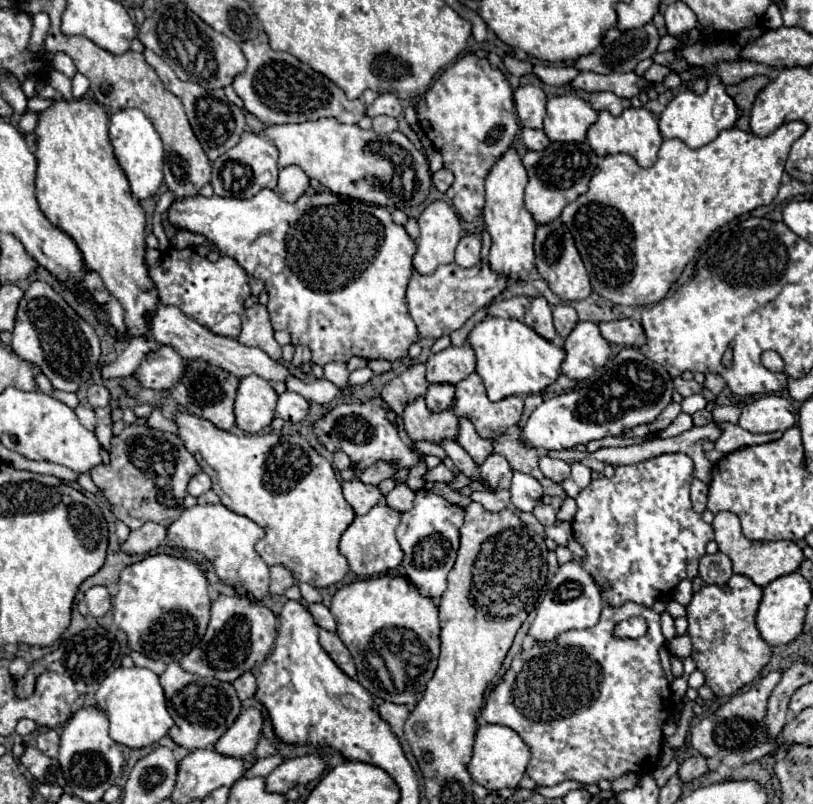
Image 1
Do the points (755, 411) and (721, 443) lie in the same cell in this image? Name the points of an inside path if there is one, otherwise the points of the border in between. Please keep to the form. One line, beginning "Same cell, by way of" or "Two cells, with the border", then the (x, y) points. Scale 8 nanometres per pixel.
Two cells, with the border (738, 424), (738, 426), (741, 426), (744, 430), (747, 430), (752, 434), (767, 434), (774, 432), (783, 433)

